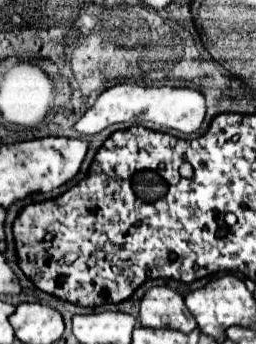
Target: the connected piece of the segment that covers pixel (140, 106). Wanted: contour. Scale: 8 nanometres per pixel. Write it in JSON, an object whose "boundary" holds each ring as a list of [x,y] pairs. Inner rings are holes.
{"boundary":[[[118,84],[104,90],[92,108],[84,112],[84,116],[76,122],[76,130],[82,136],[92,136],[102,132],[104,128],[118,124],[118,122],[132,122],[132,124],[150,124],[160,130],[178,130],[178,132],[196,132],[204,120],[206,106],[202,92],[194,88],[142,88],[130,84]]]}

